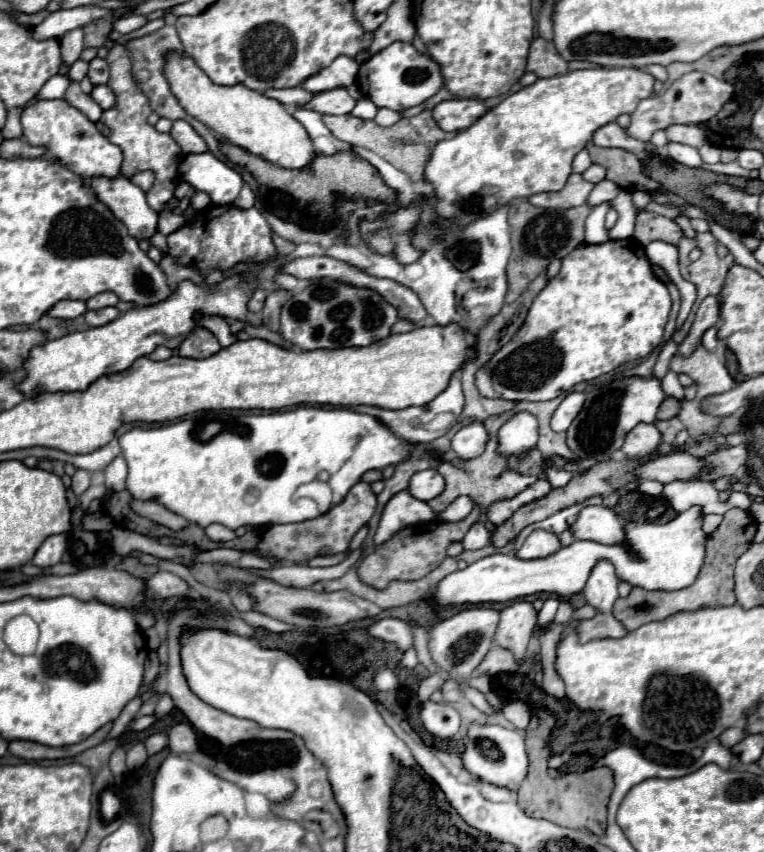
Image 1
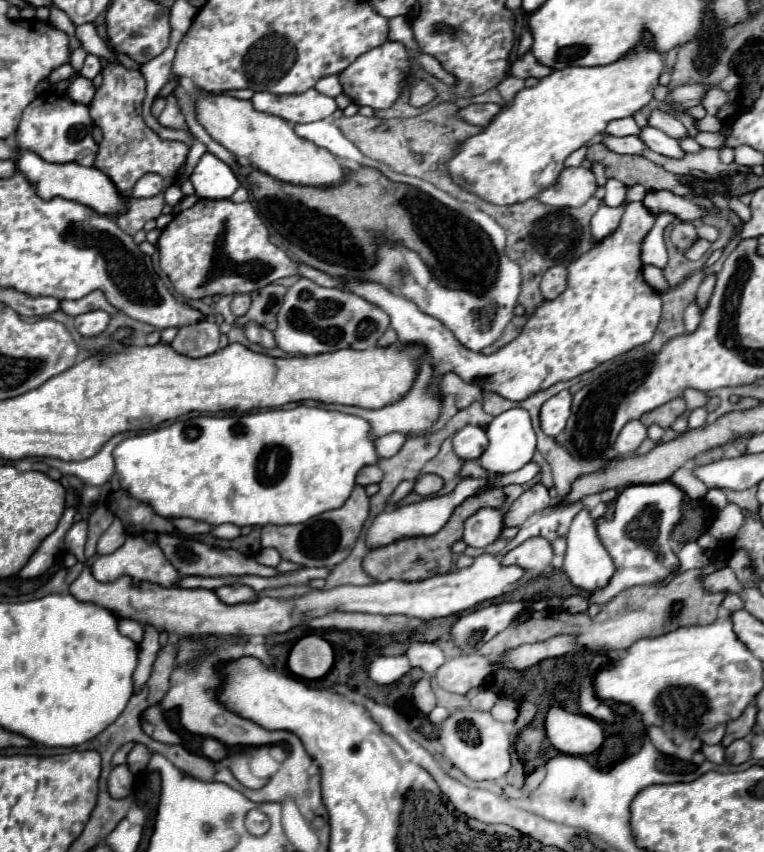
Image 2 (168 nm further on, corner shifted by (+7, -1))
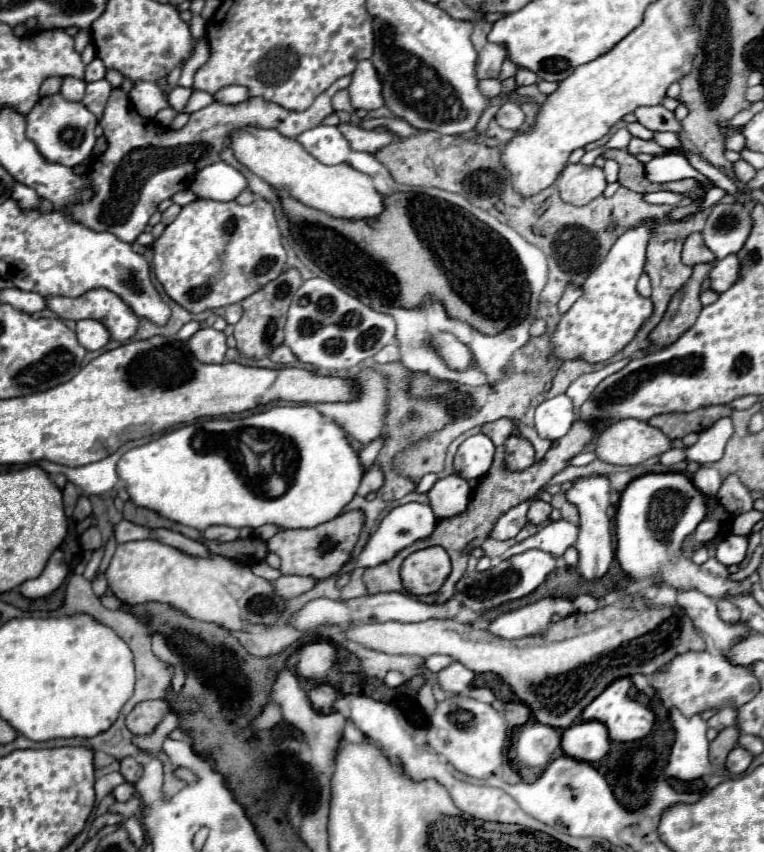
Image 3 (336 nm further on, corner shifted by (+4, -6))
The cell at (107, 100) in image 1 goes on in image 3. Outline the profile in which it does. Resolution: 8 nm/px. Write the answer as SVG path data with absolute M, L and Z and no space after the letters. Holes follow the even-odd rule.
M63 78L61 96L73 102L81 102L85 96L85 82L79 78Z

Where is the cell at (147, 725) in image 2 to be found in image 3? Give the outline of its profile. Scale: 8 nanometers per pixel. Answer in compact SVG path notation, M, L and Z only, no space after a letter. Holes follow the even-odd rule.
M149 700L141 702L133 708L133 712L127 716L127 728L133 734L151 734L155 726L165 718L165 714L171 712L169 700Z

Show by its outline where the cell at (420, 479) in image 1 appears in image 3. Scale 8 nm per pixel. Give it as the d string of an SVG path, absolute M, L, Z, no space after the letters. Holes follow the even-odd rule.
M451 474L445 478L439 478L433 488L427 492L431 500L431 508L435 516L441 518L451 518L461 514L471 498L471 488L467 486L467 480L461 478L459 474Z

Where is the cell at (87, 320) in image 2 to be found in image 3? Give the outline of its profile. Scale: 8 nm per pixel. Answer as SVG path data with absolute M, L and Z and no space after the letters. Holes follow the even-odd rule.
M79 320L77 322L77 340L85 350L101 350L109 342L109 330L97 320Z

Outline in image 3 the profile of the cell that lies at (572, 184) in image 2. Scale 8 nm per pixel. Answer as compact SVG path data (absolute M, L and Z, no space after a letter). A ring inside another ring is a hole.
M567 164L557 180L557 188L563 202L573 206L585 206L597 196L603 194L607 182L605 174L597 166L583 164Z

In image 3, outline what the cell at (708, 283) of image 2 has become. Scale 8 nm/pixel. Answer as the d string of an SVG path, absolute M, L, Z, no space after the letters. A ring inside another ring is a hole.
M735 254L719 260L713 270L709 272L709 282L713 292L725 292L735 280L737 280L737 270L739 270L739 260Z

